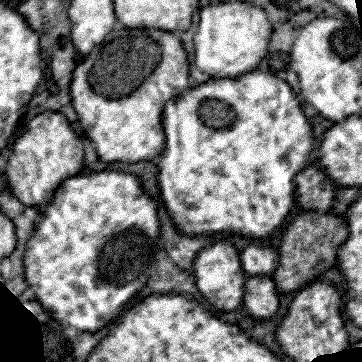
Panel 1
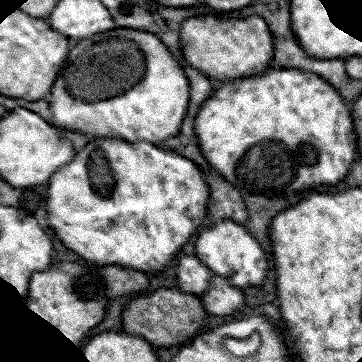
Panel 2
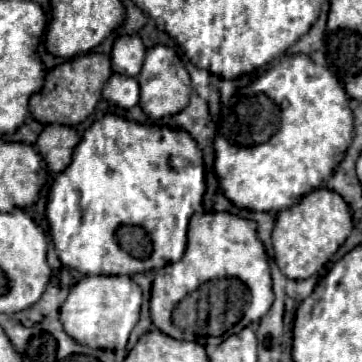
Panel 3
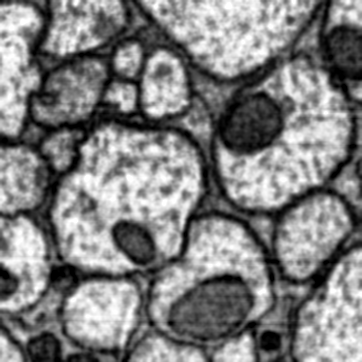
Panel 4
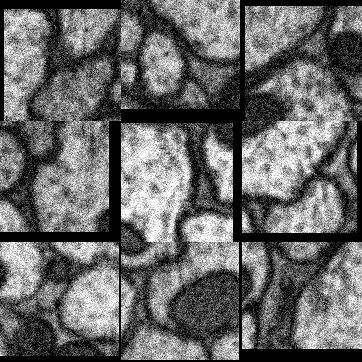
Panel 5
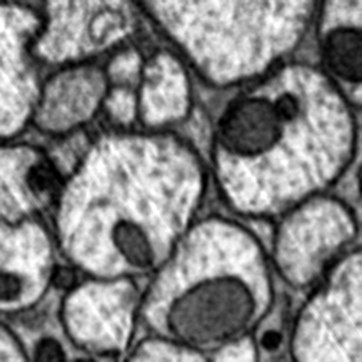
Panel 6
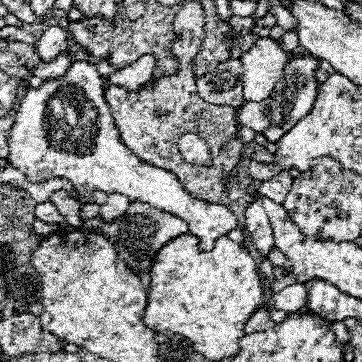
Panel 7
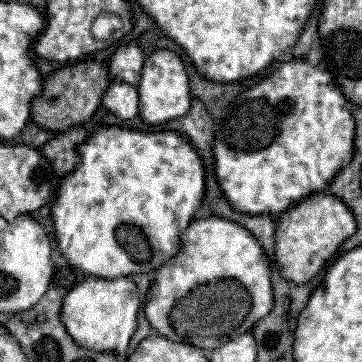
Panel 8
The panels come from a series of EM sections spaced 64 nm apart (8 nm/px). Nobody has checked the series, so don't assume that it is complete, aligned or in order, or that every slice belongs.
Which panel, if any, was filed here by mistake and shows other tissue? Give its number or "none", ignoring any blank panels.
7

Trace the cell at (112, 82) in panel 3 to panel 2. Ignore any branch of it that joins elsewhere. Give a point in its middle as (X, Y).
(192, 275)

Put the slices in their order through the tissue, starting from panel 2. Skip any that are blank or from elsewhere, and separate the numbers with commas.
2, 6, 8, 4, 3, 1, 5

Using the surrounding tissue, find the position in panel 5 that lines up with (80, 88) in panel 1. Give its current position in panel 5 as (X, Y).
(259, 279)

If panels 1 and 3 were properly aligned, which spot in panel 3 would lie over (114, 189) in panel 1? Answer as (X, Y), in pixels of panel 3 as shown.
(248, 187)

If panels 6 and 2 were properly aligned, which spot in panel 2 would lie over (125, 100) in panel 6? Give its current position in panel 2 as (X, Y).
(201, 277)

